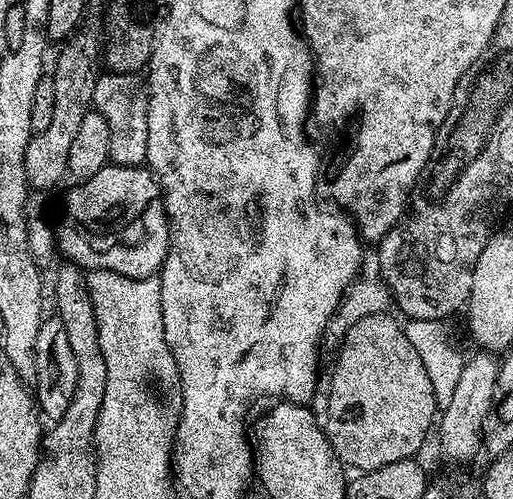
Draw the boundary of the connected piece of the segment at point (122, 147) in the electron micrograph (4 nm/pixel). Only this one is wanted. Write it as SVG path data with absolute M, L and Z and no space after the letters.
M99 73L96 80L93 109L108 120L110 133L110 162L115 166L142 166L148 152L147 87L138 74Z

